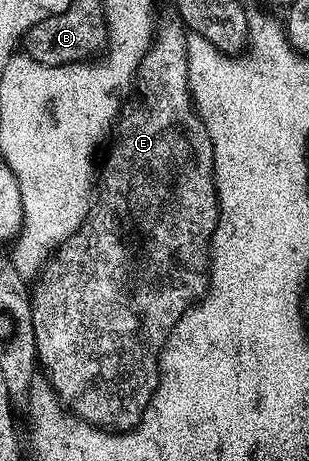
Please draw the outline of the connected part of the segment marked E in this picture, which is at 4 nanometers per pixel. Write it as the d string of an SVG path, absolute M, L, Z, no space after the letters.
M183 34L157 36L155 43L140 62L138 87L139 83L144 104L134 108L125 119L123 116L115 128L114 138L111 140L112 148L109 149L108 156L105 159L103 156L102 159L102 170L98 175L98 202L94 210L89 218L83 220L80 230L59 248L56 255L43 268L38 279L40 284L37 287L35 284L31 292L36 354L39 364L52 374L51 388L73 414L87 420L88 423L95 423L104 429L115 429L120 433L131 431L144 418L144 410L152 402L152 395L160 385L161 347L164 346L174 325L178 325L178 321L186 314L188 308L205 298L208 290L212 234L220 216L220 202L216 196L216 182L212 176L214 153L210 145L210 133L206 133L206 125L202 125L202 121L197 117L196 109L192 106L192 95L188 92L188 51Z

